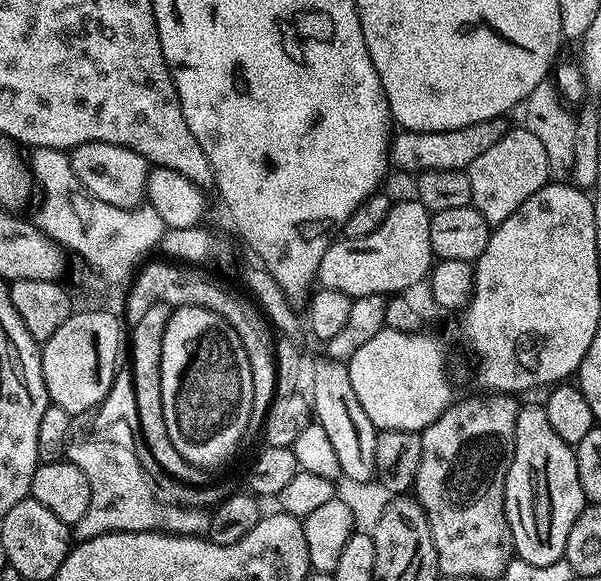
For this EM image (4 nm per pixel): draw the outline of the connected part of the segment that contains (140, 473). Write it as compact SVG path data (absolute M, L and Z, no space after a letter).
M86 445L86 449L71 449L66 447L65 460L71 461L76 467L82 465L80 471L84 471L84 476L88 479L88 483L92 487L92 499L88 503L88 511L84 515L84 519L80 519L80 523L73 526L72 533L78 541L87 541L89 537L99 537L105 533L149 533L157 531L160 533L169 533L171 535L181 535L184 537L206 537L210 532L211 514L203 509L181 507L179 504L163 504L155 497L155 492L151 482L146 478L144 469L140 467L137 457L134 453L126 453L126 449L110 449L110 445Z

